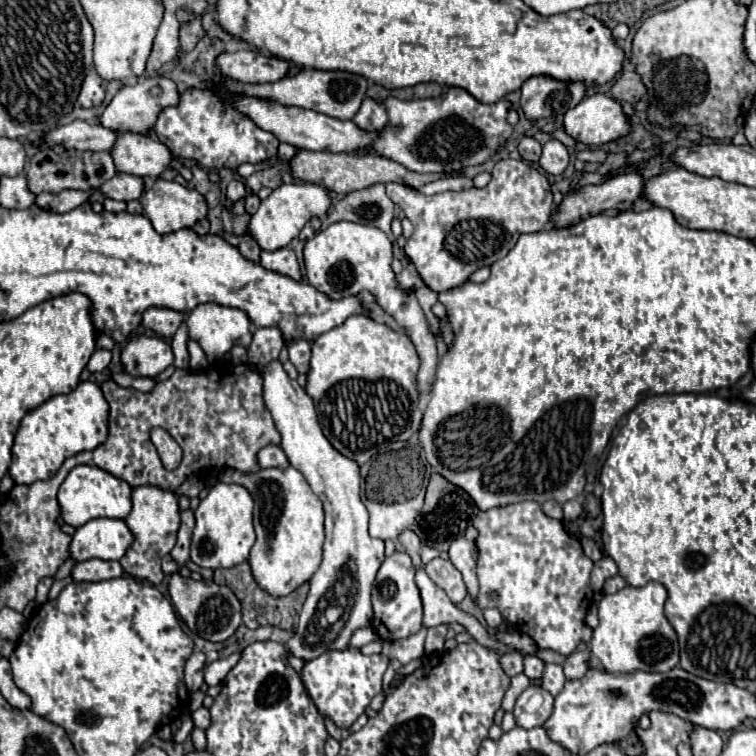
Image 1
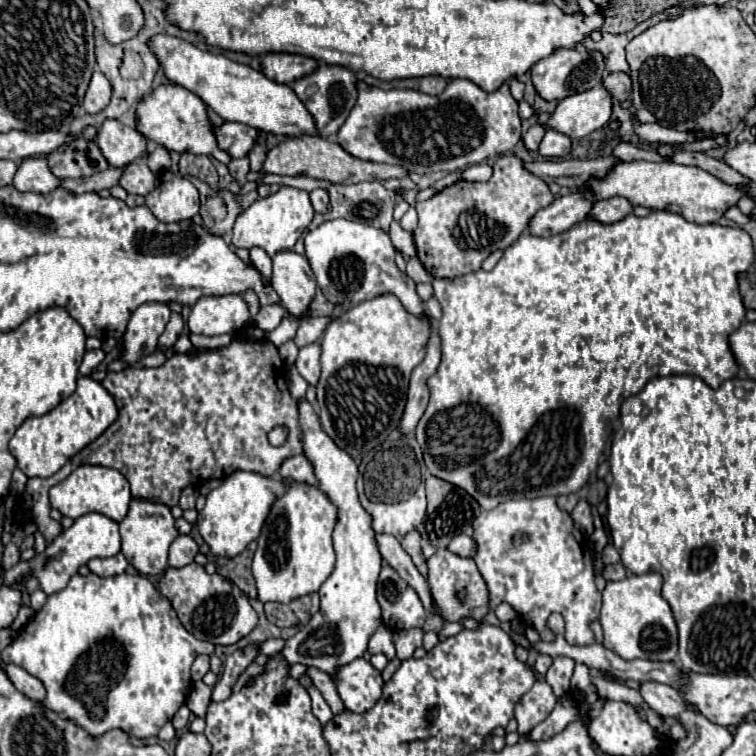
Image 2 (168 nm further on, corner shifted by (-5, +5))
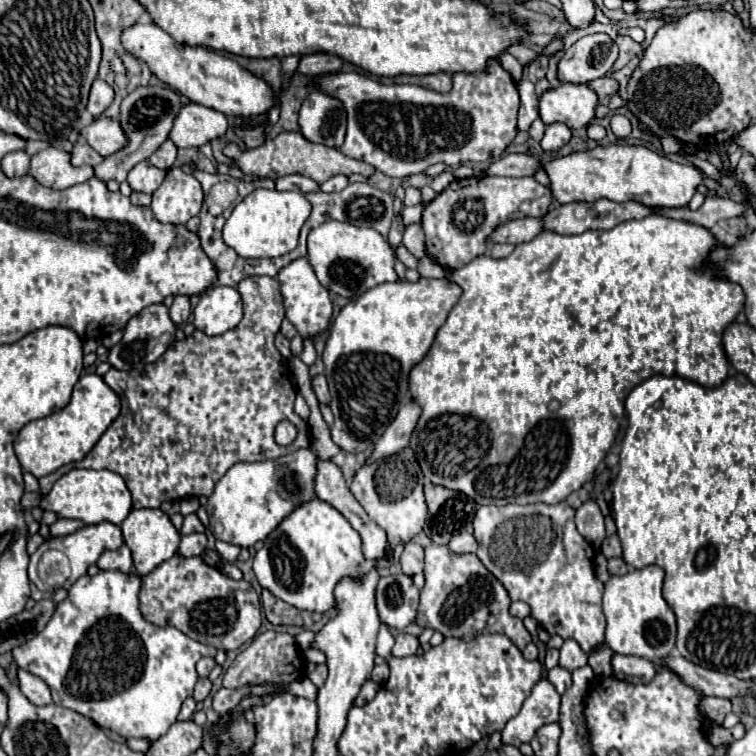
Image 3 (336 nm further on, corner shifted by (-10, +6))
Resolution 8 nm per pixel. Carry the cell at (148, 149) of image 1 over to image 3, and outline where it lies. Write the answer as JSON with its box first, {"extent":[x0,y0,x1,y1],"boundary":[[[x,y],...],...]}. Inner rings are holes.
{"extent":[81,117,127,157],"boundary":[[[97,117],[91,125],[81,129],[81,135],[103,157],[109,157],[127,143],[119,121],[107,117]]]}

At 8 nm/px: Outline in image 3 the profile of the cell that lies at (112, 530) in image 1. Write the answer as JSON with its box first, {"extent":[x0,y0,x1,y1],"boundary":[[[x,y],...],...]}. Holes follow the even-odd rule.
{"extent":[29,521,123,591],"boundary":[[[105,521],[105,523],[99,523],[99,525],[87,525],[87,527],[83,527],[83,529],[75,531],[75,533],[71,533],[71,535],[65,535],[65,537],[53,537],[53,539],[47,539],[47,541],[31,555],[31,563],[29,563],[29,579],[37,585],[37,589],[49,591],[49,587],[47,587],[43,581],[39,581],[35,567],[37,567],[37,561],[39,561],[39,557],[41,557],[43,551],[47,551],[47,549],[59,549],[59,551],[63,551],[63,553],[69,557],[69,561],[71,561],[73,573],[71,573],[71,577],[67,579],[67,583],[63,585],[65,589],[69,589],[81,575],[87,573],[89,565],[97,563],[97,559],[99,559],[99,555],[101,555],[103,551],[107,551],[107,549],[119,549],[119,545],[123,545],[121,529],[119,529],[117,525],[113,525],[113,523],[107,523],[107,521]]]}

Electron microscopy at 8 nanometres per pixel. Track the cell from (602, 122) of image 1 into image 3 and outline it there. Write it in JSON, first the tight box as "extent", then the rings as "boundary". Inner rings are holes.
{"extent":[539,83,597,129],"boundary":[[[561,83],[557,89],[547,89],[539,95],[539,119],[543,123],[565,123],[571,129],[587,127],[595,117],[597,97],[587,85]]]}

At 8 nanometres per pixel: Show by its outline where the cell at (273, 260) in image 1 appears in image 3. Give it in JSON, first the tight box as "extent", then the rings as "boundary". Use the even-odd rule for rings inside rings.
{"extent":[277,259,333,339],"boundary":[[[295,259],[289,265],[285,265],[279,275],[277,281],[281,285],[281,293],[283,293],[283,303],[285,303],[285,317],[293,323],[293,327],[297,329],[297,333],[303,339],[315,339],[317,335],[321,335],[331,321],[333,315],[333,301],[329,291],[317,281],[313,267],[309,265],[307,259]]]}

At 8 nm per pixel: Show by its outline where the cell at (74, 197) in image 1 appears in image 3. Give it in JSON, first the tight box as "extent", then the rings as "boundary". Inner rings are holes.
{"extent":[95,85,183,181],"boundary":[[[145,85],[135,89],[133,93],[129,93],[123,101],[121,101],[121,129],[127,137],[127,145],[123,149],[119,149],[117,153],[109,155],[101,165],[95,167],[95,177],[109,181],[125,181],[127,173],[141,161],[149,159],[151,153],[155,153],[167,139],[169,133],[173,129],[173,121],[179,115],[183,103],[177,91],[169,89],[169,87],[159,87],[159,85]]]}

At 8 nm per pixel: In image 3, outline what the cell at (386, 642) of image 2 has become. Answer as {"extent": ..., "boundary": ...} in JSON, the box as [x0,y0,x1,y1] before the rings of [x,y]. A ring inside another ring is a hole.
{"extent":[377,625,395,657],"boundary":[[[381,625],[381,629],[379,629],[379,639],[377,639],[377,655],[389,657],[393,643],[395,643],[395,639],[393,639],[393,635],[389,633],[389,627]]]}

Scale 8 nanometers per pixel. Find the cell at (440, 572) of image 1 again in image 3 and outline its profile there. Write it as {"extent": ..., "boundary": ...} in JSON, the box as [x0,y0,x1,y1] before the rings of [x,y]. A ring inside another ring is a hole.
{"extent":[415,545,531,649],"boundary":[[[445,545],[425,547],[425,587],[421,589],[421,601],[415,623],[419,627],[431,627],[443,637],[473,639],[479,633],[507,635],[519,649],[531,643],[529,631],[519,617],[509,613],[511,597],[507,589],[485,569],[475,553],[457,555]]]}

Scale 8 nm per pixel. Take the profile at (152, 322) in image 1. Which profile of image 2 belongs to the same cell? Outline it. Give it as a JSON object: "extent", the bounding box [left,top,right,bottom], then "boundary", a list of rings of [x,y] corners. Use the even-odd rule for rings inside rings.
{"extent":[122,302,172,362],"boundary":[[[148,302],[142,304],[130,318],[128,330],[124,334],[124,352],[122,358],[126,362],[136,362],[142,356],[156,350],[158,336],[164,332],[172,310],[168,304]]]}

